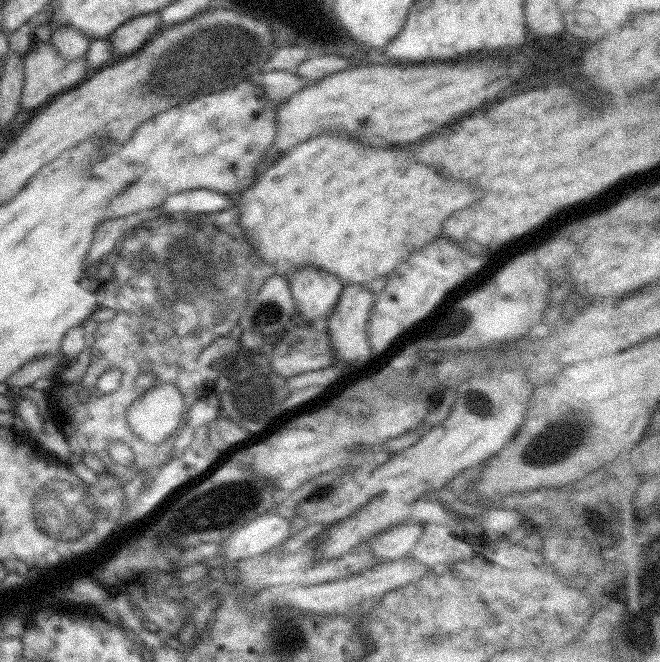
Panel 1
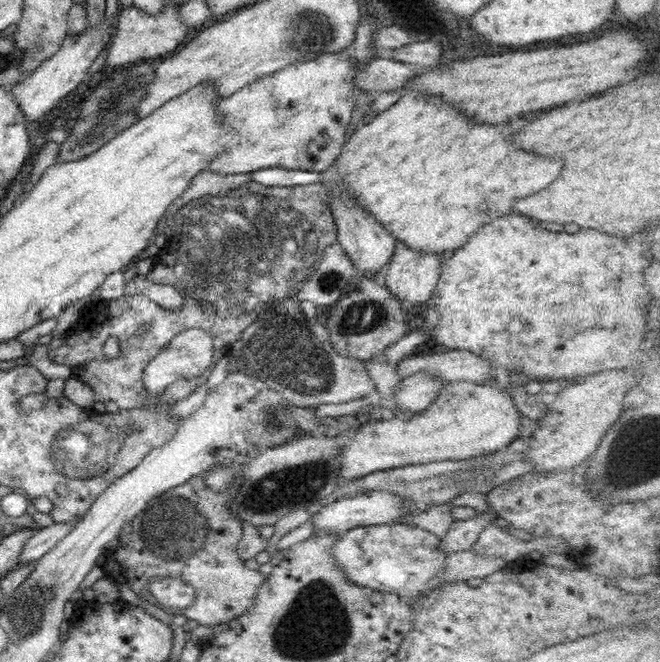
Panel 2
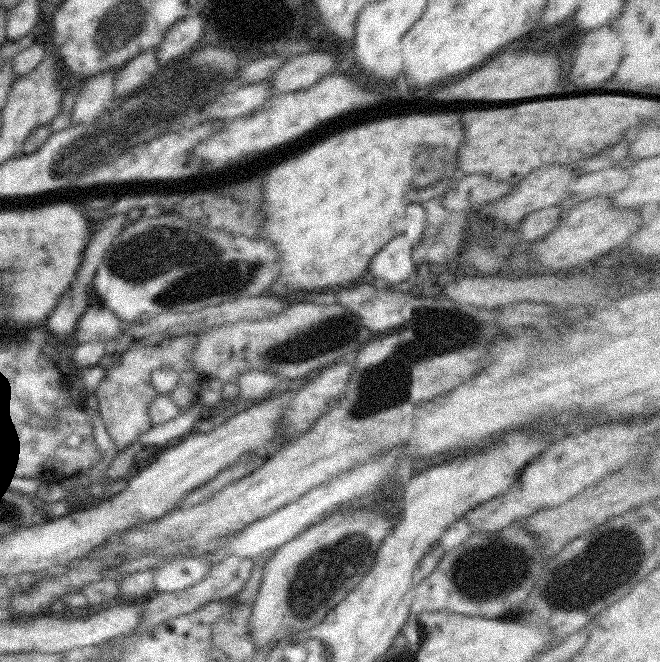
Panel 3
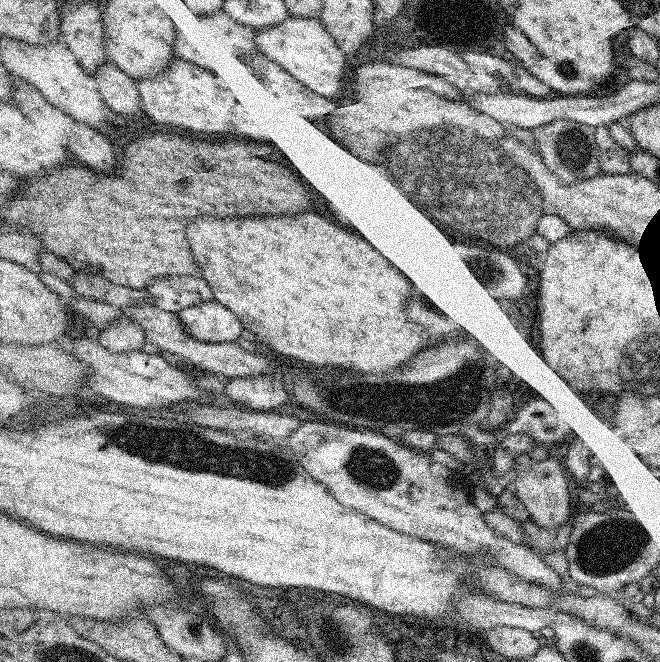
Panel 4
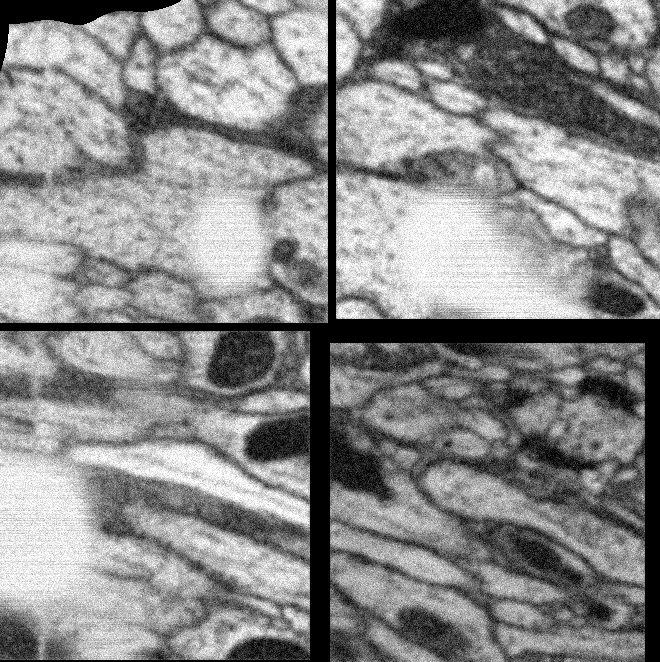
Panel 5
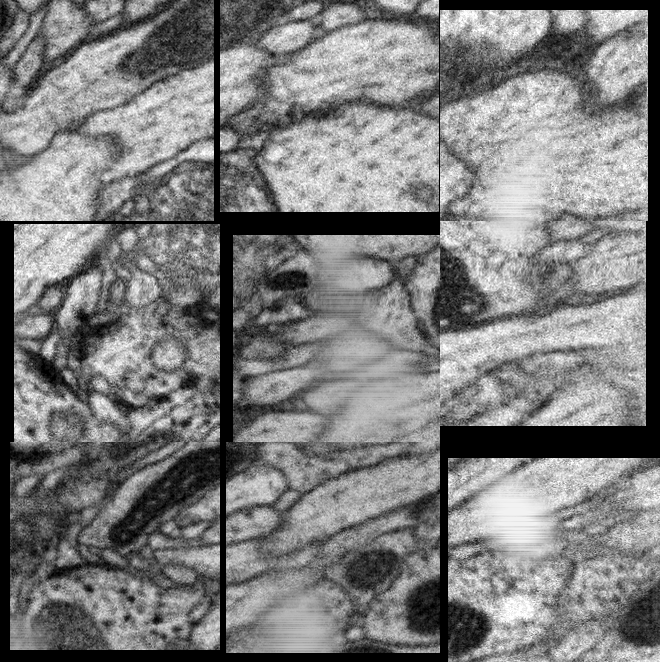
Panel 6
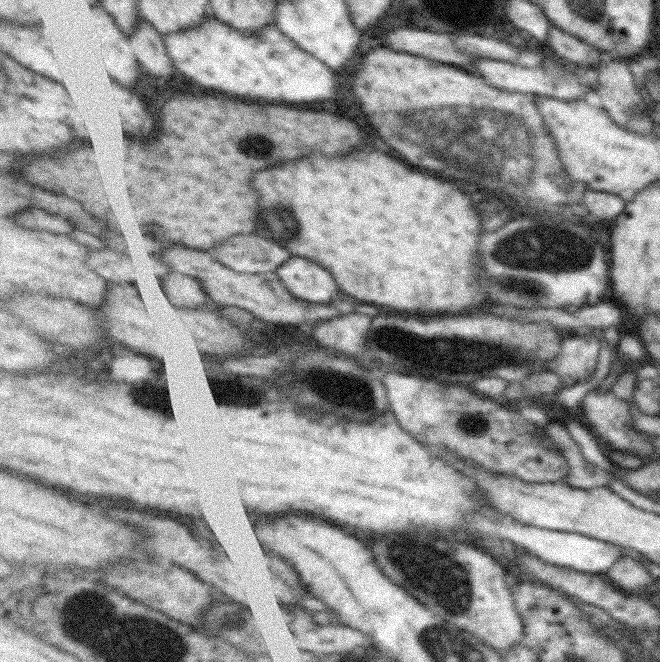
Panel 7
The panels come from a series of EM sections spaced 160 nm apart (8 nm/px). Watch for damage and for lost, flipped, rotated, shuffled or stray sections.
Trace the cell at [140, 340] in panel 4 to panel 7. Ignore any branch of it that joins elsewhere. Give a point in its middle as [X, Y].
[184, 292]

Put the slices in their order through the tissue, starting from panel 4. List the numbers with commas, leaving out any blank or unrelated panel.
4, 7, 3, 5, 6, 1, 2

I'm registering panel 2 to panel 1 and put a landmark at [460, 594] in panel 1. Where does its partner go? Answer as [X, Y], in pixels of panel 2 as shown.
[494, 600]

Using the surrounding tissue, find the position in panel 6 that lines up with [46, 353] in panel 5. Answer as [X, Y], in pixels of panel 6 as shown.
[632, 275]

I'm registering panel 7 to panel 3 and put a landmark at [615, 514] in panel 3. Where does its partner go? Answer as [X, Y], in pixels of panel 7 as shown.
[82, 580]

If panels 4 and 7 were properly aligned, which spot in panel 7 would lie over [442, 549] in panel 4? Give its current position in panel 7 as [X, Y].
[550, 498]

